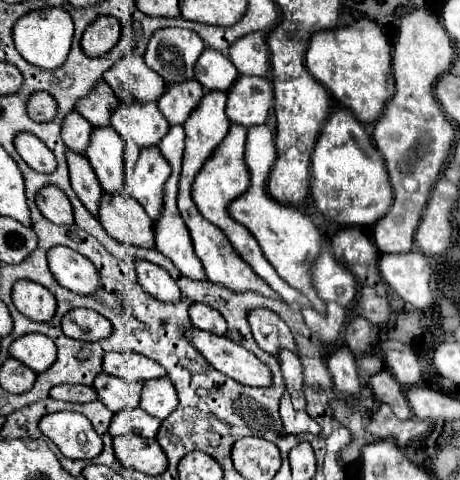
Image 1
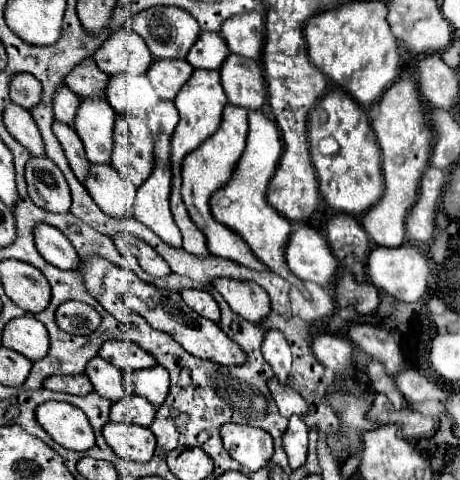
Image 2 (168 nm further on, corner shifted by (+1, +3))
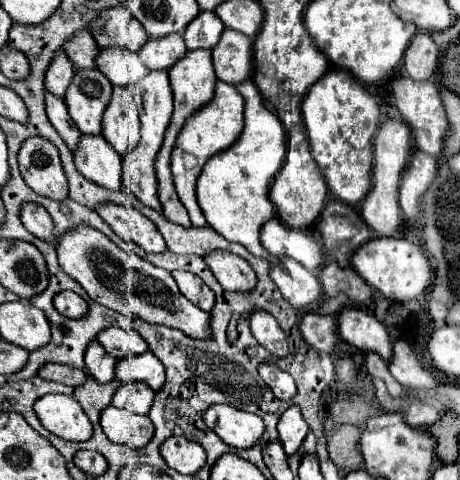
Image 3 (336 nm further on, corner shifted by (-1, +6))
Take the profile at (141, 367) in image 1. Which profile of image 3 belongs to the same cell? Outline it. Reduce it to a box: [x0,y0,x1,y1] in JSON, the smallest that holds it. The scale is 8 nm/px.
[96,326,148,360]

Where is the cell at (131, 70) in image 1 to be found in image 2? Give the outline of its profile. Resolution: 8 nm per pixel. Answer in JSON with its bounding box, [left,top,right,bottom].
[94,25,152,75]

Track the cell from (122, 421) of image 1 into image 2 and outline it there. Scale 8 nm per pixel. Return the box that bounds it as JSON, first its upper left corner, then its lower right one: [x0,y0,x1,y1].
[110,393,156,427]

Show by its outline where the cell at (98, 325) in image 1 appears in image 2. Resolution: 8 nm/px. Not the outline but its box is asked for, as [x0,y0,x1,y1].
[56,301,100,335]

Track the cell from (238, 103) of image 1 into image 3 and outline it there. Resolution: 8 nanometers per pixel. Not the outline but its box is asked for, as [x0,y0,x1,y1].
[212,30,252,86]

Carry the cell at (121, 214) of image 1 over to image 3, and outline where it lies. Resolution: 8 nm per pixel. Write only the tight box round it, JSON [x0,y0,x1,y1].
[74,136,122,192]

